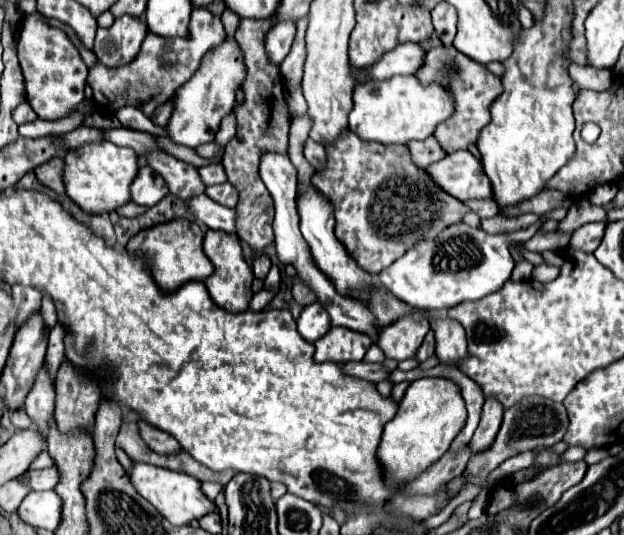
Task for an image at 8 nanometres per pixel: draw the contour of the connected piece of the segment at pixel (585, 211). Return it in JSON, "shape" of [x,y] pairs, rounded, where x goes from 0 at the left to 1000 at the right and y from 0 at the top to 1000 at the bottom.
{"shape":[[[941,376],[934,379],[918,379],[909,406],[896,417],[896,432],[921,432],[928,428],[934,417],[944,413],[966,413],[973,417],[973,394],[966,387],[954,387]]]}

